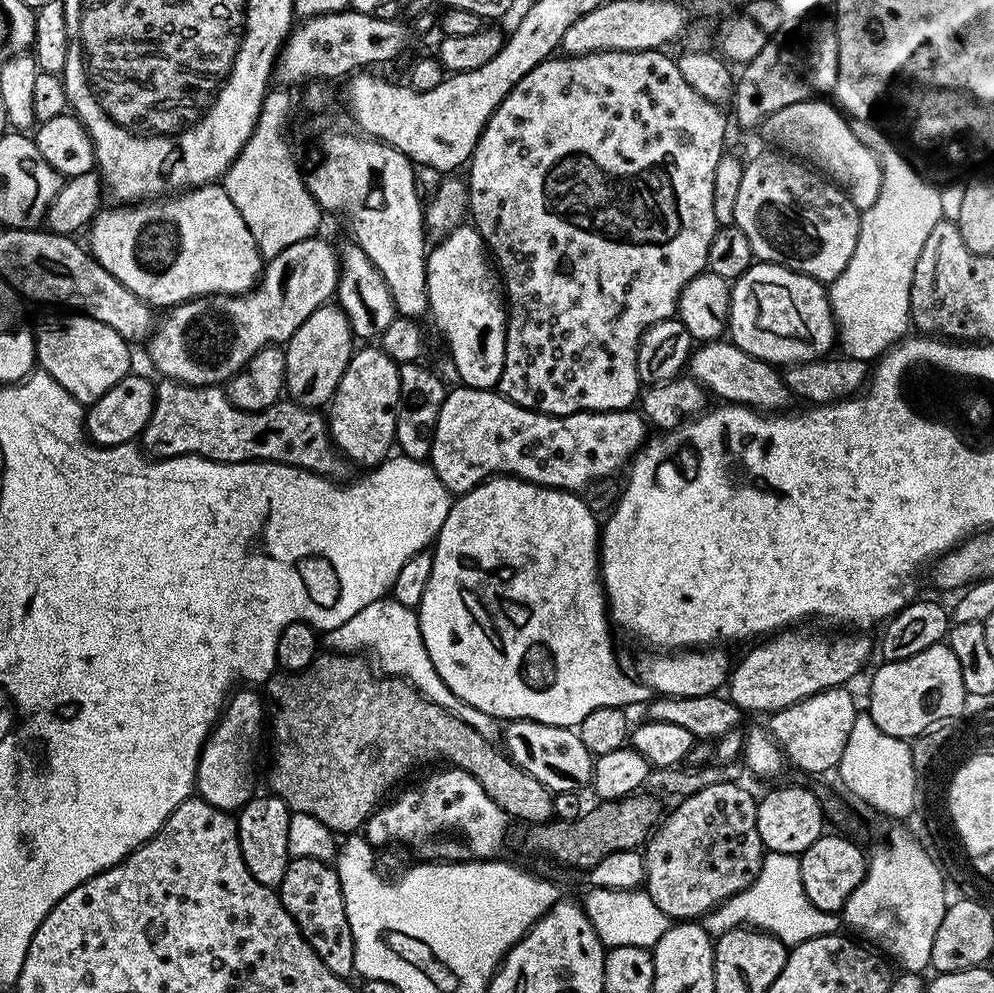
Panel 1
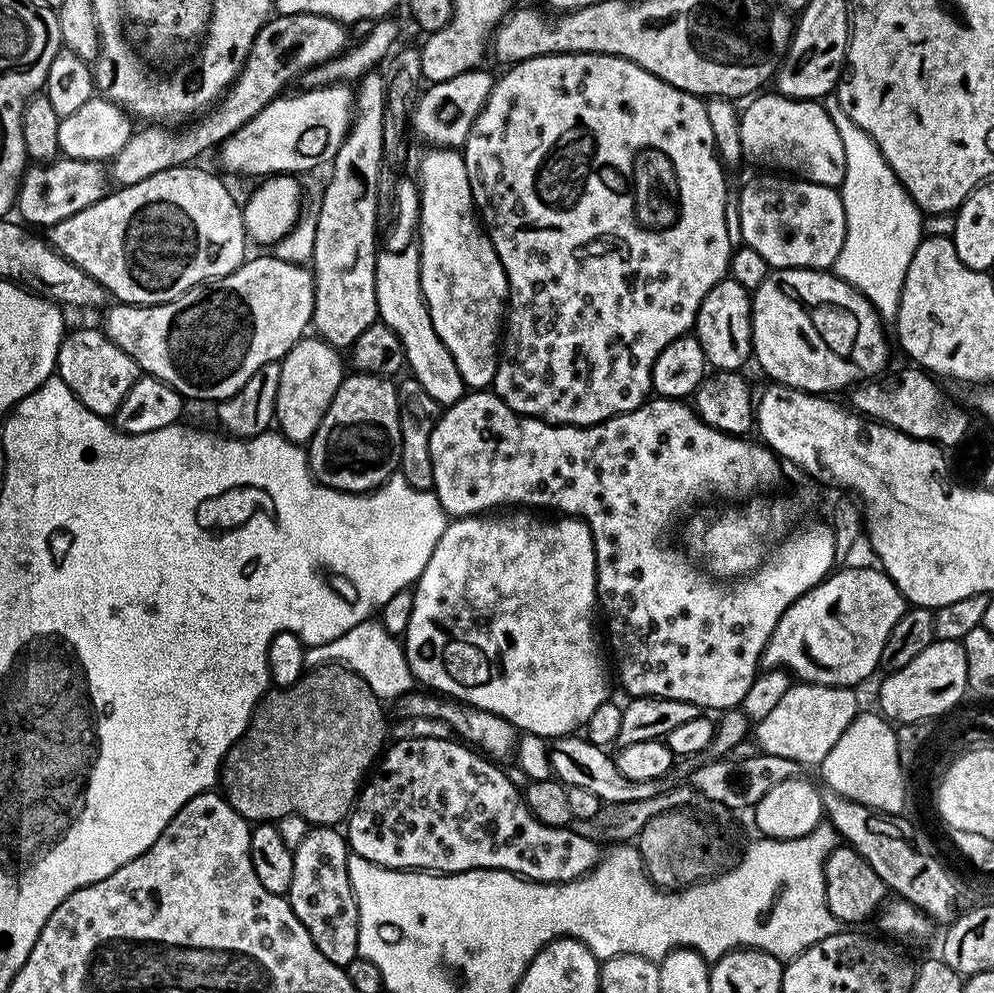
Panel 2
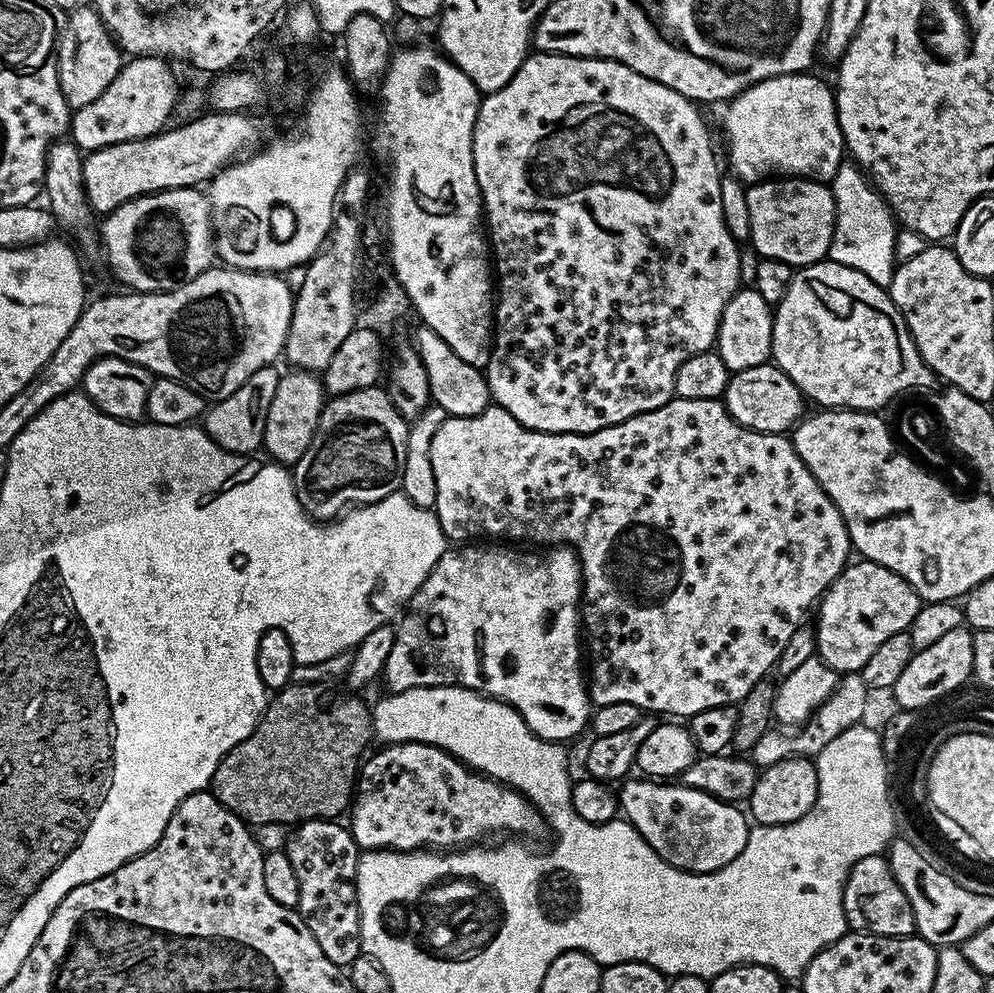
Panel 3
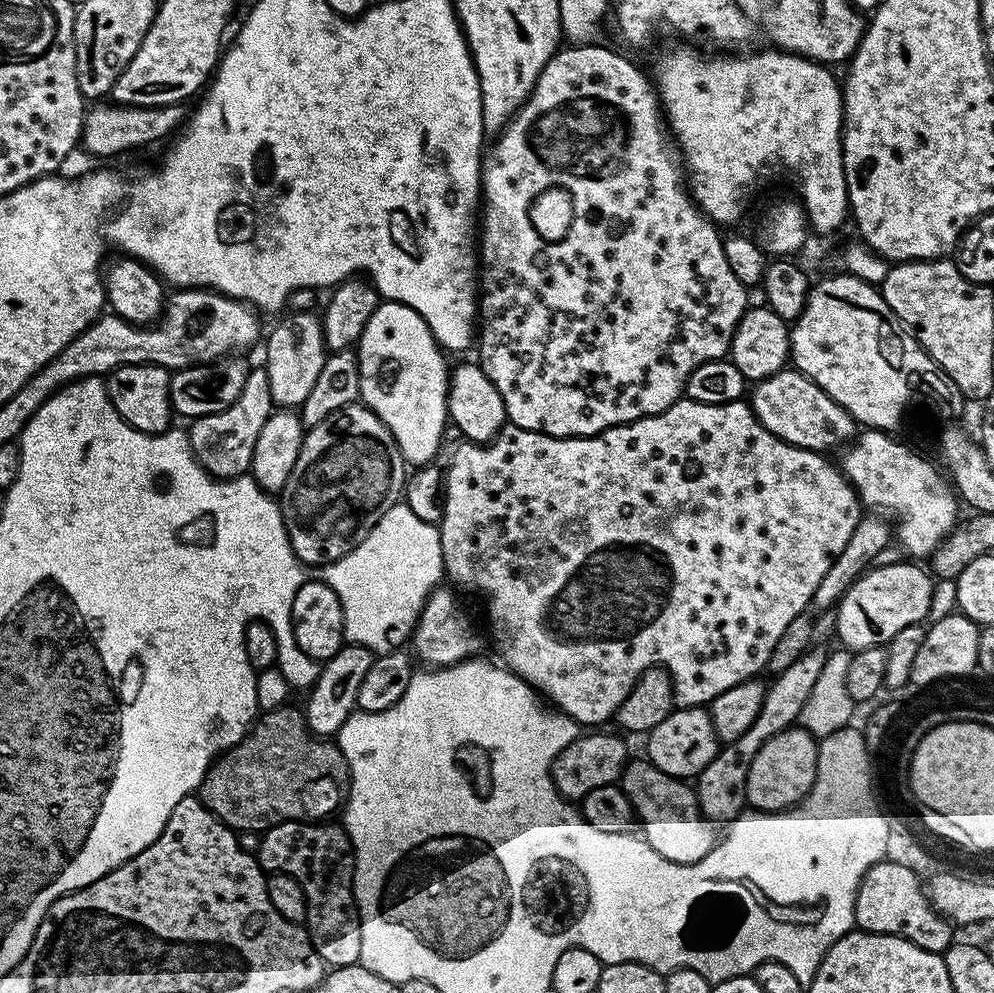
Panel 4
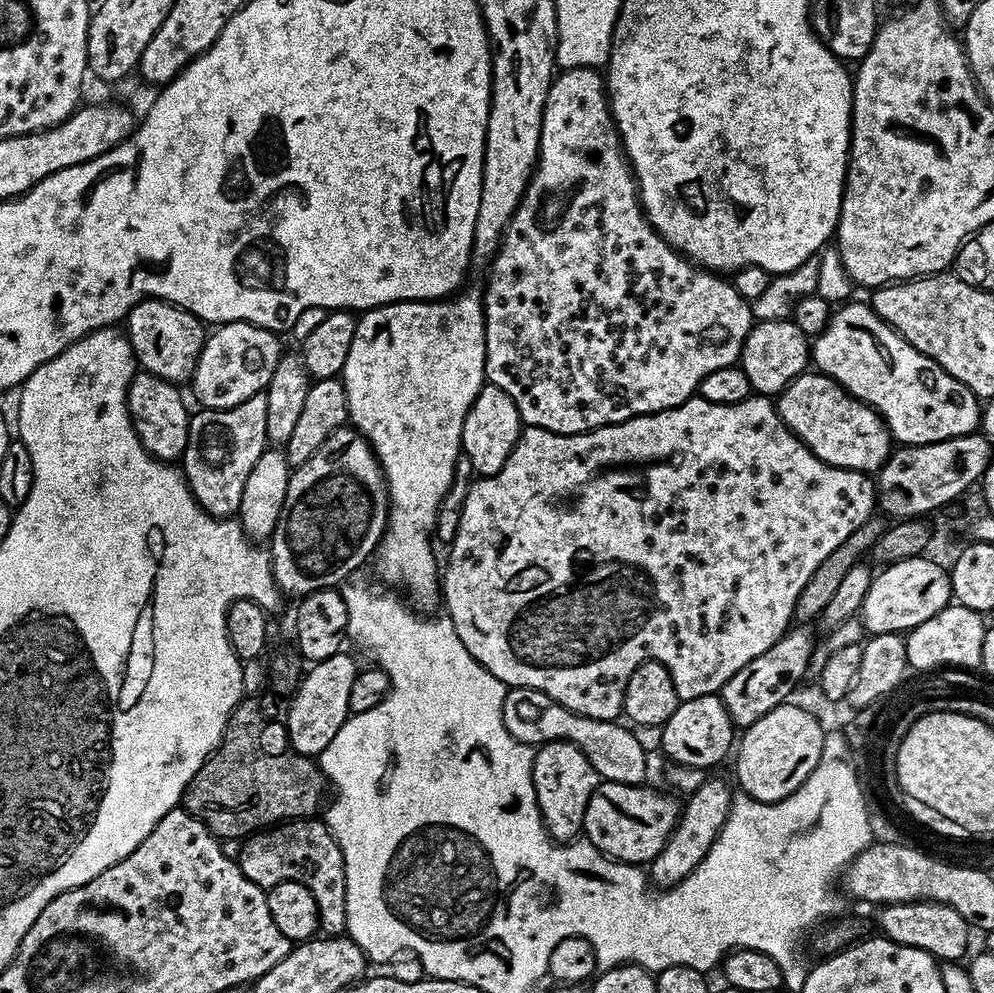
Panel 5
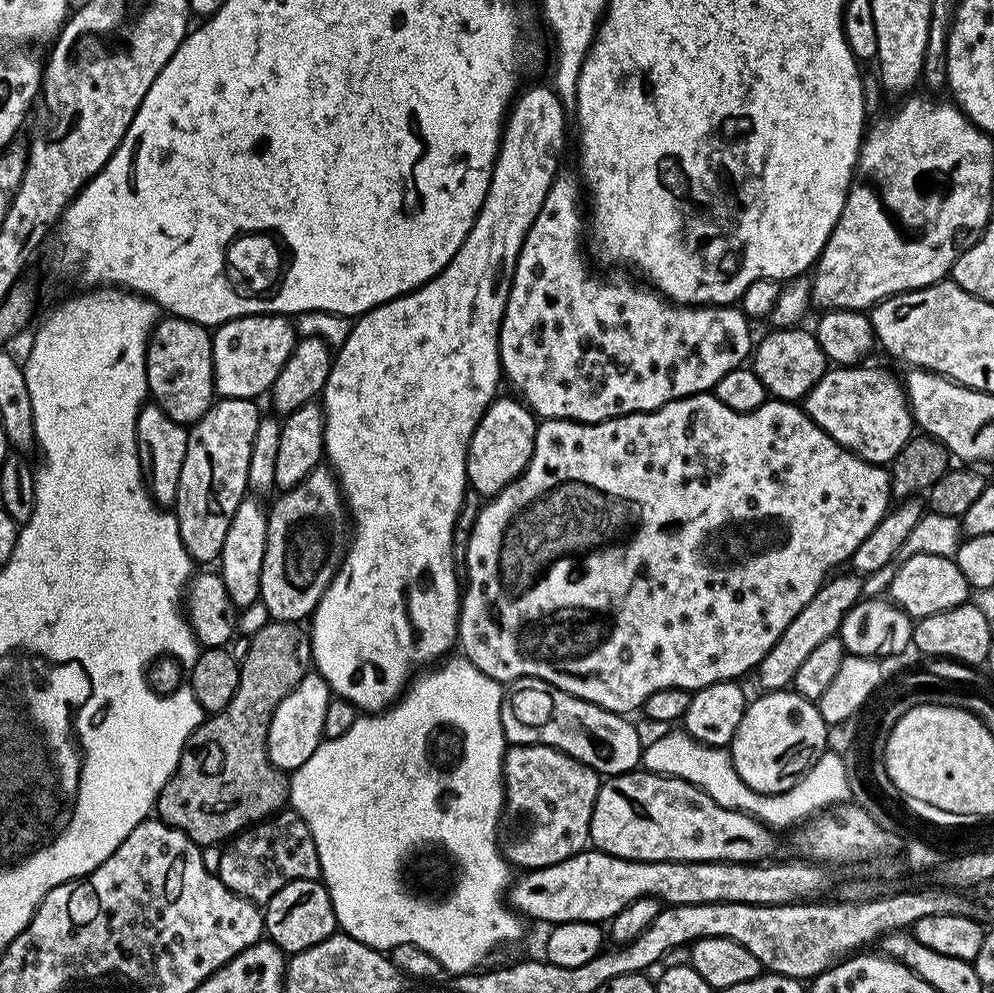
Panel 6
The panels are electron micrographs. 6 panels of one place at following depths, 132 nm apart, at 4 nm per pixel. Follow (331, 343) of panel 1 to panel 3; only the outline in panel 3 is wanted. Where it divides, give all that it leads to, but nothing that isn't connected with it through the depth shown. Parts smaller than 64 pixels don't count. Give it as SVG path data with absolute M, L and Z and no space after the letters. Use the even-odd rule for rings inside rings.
M288 370L288 373L285 371L274 390L274 398L270 398L270 414L266 414L263 451L277 464L295 466L302 454L306 454L314 438L325 403L326 393L319 375L303 370Z

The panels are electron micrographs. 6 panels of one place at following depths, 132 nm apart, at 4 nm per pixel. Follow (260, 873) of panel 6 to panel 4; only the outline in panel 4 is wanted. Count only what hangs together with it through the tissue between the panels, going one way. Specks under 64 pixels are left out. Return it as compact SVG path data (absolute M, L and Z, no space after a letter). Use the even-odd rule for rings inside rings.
M287 820L269 828L260 837L255 857L265 873L289 876L300 883L302 894L308 899L307 919L316 953L329 969L334 969L360 963L362 926L360 905L356 903L353 888L355 858L352 844L343 827L335 828L328 823L332 822Z

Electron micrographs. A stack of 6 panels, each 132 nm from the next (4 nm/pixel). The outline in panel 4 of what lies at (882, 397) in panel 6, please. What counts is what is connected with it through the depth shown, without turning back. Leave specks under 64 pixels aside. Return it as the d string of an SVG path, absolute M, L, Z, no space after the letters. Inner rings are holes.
M785 370L776 372L773 376L767 376L764 380L755 381L750 397L752 412L778 439L787 444L793 444L799 448L805 448L811 452L821 454L831 453L831 448L847 445L857 435L858 425L852 419L852 415L826 390L819 388L810 378L806 378L801 372Z

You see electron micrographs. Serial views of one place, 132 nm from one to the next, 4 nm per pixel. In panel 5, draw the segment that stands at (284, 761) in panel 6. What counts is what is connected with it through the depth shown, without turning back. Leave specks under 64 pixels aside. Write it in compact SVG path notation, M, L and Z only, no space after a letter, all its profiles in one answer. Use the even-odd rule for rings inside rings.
M341 650L332 657L311 665L291 697L292 705L288 708L286 723L288 726L288 743L293 752L301 756L319 757L320 753L334 742L336 734L349 718L350 686L354 686L354 678L358 671L356 660Z

